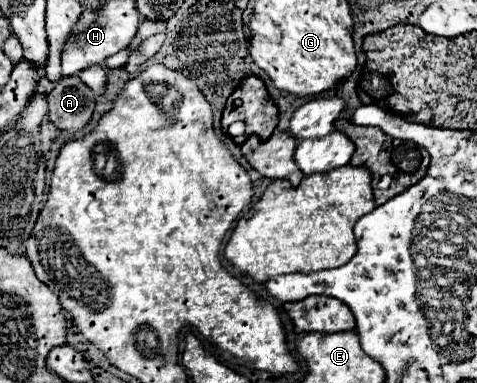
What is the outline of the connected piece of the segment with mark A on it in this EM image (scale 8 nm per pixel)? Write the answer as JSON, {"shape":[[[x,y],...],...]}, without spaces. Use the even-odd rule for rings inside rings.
{"shape":[[[69,76],[57,82],[57,86],[47,94],[47,102],[49,120],[57,128],[79,130],[93,114],[95,94],[79,76]]]}

